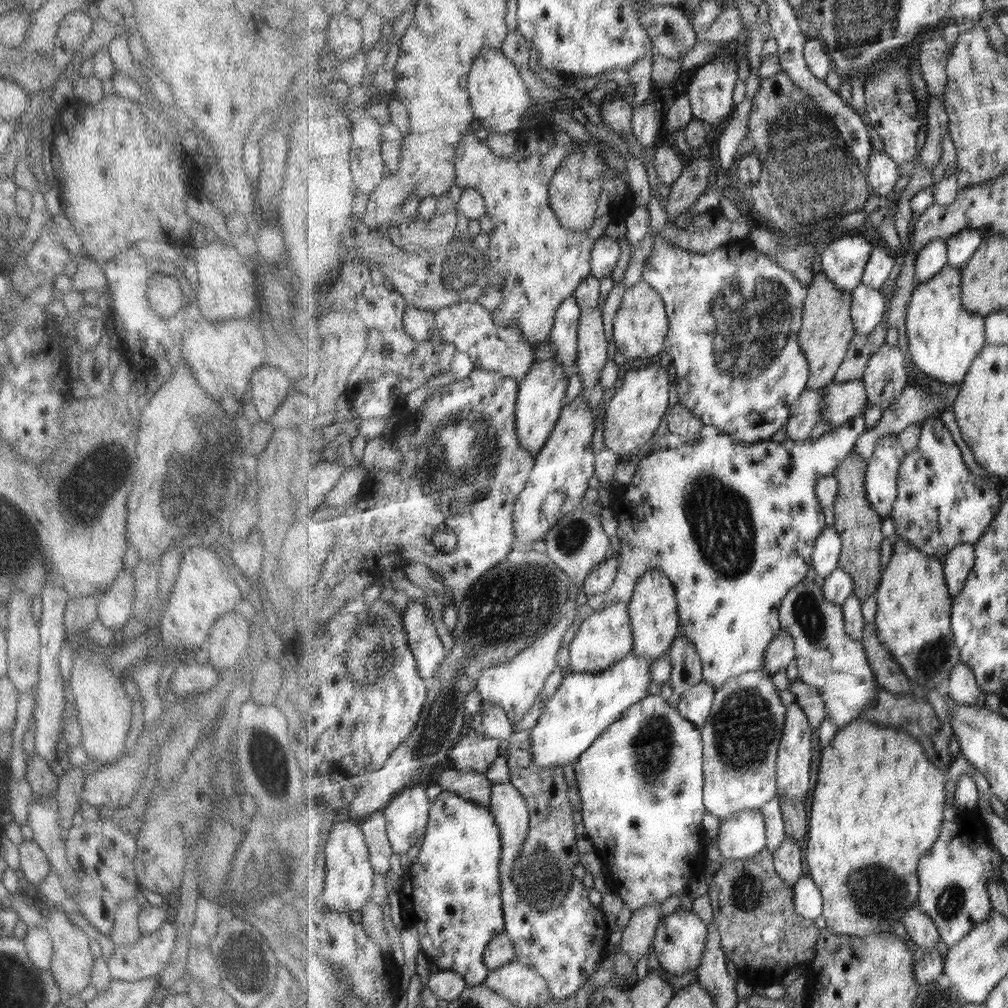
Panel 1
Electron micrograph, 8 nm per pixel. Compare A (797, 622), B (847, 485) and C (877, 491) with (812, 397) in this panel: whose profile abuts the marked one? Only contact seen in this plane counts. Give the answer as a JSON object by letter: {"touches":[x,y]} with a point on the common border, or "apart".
{"A":"apart","B":"apart","C":"apart"}

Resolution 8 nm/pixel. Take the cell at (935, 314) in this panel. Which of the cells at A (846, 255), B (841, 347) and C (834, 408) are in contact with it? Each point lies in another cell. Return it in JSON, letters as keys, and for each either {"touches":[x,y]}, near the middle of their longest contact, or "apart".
{"A":"apart","B":"apart","C":"apart"}

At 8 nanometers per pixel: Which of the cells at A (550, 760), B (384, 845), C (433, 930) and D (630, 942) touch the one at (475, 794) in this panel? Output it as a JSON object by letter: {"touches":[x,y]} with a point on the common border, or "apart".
{"A":"apart","B":"apart","C":{"touches":[465,798]},"D":"apart"}

